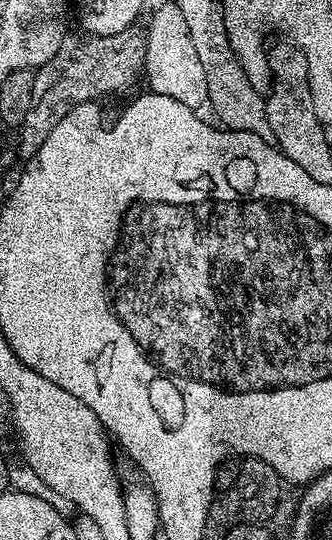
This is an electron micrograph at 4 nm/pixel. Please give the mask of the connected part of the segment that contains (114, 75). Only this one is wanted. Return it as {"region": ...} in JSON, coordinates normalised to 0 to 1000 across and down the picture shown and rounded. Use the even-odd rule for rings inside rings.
{"region":[[[395,54],[373,61],[325,61],[322,65],[262,65],[256,61],[202,63],[199,72],[169,91],[169,106],[102,131],[105,157],[96,163],[96,191],[72,215],[60,233],[66,259],[54,265],[57,296],[90,294],[133,269],[145,246],[217,209],[217,202],[280,193],[280,183],[307,183],[316,176],[343,176],[352,169],[380,167],[398,154],[422,146],[431,137],[428,122],[440,111],[440,69],[425,56]]]}

